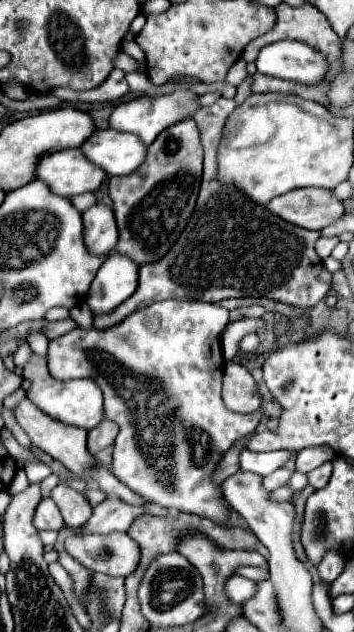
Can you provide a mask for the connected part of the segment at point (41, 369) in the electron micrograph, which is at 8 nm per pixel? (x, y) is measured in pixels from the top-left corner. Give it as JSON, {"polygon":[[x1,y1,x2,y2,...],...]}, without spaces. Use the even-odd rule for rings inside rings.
{"polygon":[[33,354,31,360,27,362,27,366,23,368,22,377,31,380,31,388,27,390,27,398,41,412,51,416,53,420,65,422,69,426,85,428,85,430,93,430,101,422,101,418,103,418,103,394,101,394,101,388,93,380,89,380,89,378,85,378,85,380,67,380,67,382,55,380,49,374,47,360,43,356,37,356,37,354]]}

